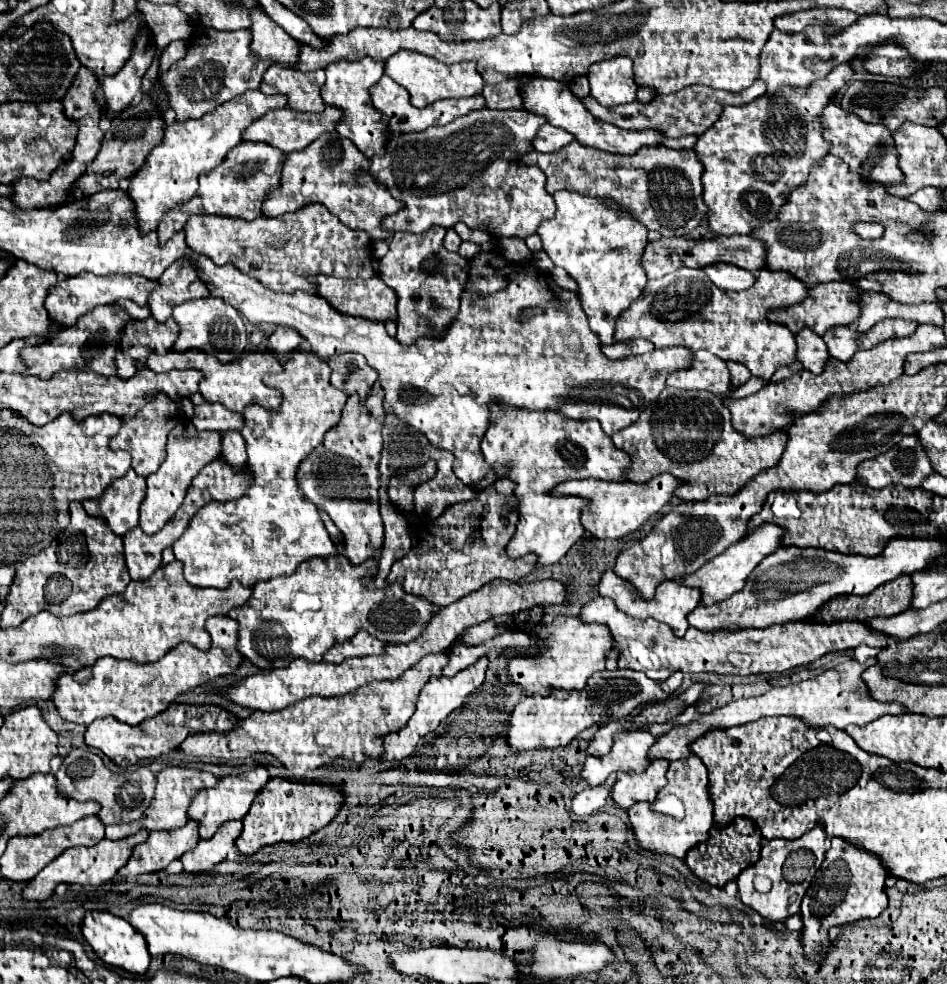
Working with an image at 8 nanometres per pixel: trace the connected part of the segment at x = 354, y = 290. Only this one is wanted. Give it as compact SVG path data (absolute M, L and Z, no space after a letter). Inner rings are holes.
M316 276L314 282L318 284L318 294L326 298L336 310L348 316L358 316L358 318L372 318L372 320L394 320L396 318L396 292L386 286L378 276L370 280L340 280L340 278L326 278L326 276Z

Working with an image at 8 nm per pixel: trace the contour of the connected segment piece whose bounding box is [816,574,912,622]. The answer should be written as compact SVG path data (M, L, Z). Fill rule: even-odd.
M902 574L900 578L892 580L892 582L886 582L884 586L876 588L872 594L868 596L842 596L840 600L832 600L830 604L824 606L824 610L820 610L816 614L816 620L828 620L830 616L834 620L846 620L846 616L850 614L848 610L852 610L852 620L858 620L858 622L868 622L876 616L894 616L894 614L900 614L904 610L908 610L912 604L912 576L910 574Z

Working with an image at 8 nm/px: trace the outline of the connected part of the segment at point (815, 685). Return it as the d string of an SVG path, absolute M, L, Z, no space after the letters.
M854 658L844 660L842 664L822 672L816 678L798 682L798 684L790 684L790 686L776 686L772 690L768 690L762 696L756 698L742 698L742 700L734 700L728 702L722 708L716 708L708 714L702 714L698 720L688 722L688 724L680 724L674 726L668 734L664 734L664 738L660 738L652 750L648 752L648 756L654 758L666 758L666 760L678 760L678 758L688 758L690 750L688 744L694 742L696 738L700 738L704 732L708 732L710 728L730 728L730 726L738 726L738 724L748 724L748 722L756 722L762 716L800 716L804 718L810 726L836 726L836 728L846 728L848 724L856 724L856 726L864 726L868 722L872 722L878 716L884 714L904 714L906 708L898 702L876 702L876 698L872 698L868 694L868 688L864 686L862 680L862 672L866 670L866 666L872 662L876 662L876 658L868 658L864 664L860 664Z

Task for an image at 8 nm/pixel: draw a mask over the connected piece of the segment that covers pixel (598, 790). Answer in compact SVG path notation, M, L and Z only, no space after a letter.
M600 784L600 786L588 786L584 788L582 792L578 792L572 800L572 812L578 816L578 818L586 818L590 816L592 812L600 810L608 796L610 796L612 788L608 788L606 784Z

